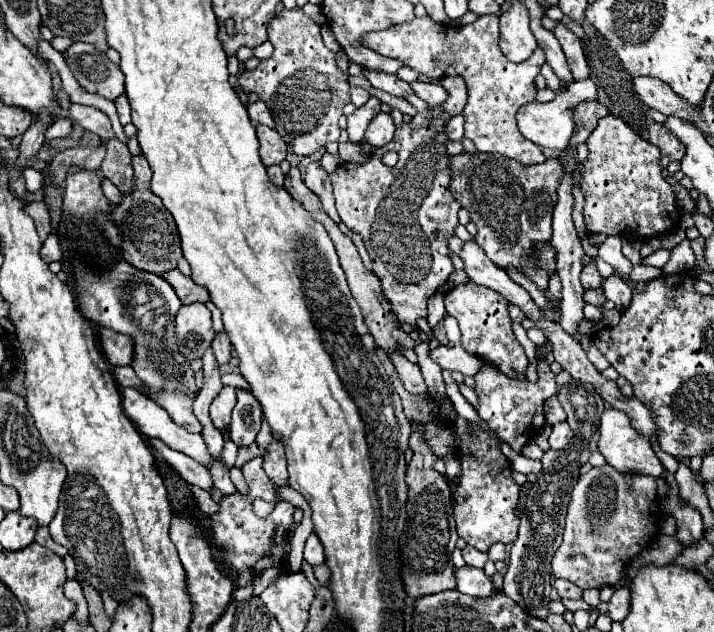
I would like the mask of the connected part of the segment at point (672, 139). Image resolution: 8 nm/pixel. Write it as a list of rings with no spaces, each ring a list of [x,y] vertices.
[[[584,21],[584,33],[586,37],[582,39],[584,45],[584,53],[586,53],[586,61],[590,65],[590,79],[596,81],[598,87],[598,101],[616,117],[620,117],[626,125],[630,125],[642,139],[650,141],[652,145],[656,145],[660,149],[660,167],[666,168],[670,161],[682,161],[684,153],[686,153],[686,145],[666,127],[656,123],[650,115],[648,115],[648,105],[644,105],[640,101],[640,97],[636,97],[634,87],[632,87],[632,77],[630,73],[622,67],[620,59],[616,57],[616,53],[610,49],[608,41],[588,23]]]

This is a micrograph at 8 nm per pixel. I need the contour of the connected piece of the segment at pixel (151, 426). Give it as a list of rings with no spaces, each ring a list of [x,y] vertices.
[[[126,387],[126,389],[122,391],[122,405],[124,405],[126,415],[138,425],[138,429],[140,429],[146,437],[160,439],[160,441],[164,441],[164,443],[166,443],[170,449],[174,449],[174,451],[188,453],[188,457],[192,457],[196,463],[200,463],[200,465],[204,465],[204,467],[210,467],[210,465],[212,465],[214,457],[208,453],[208,447],[206,447],[206,443],[202,441],[202,435],[198,435],[198,433],[188,433],[184,427],[176,425],[176,423],[170,419],[170,415],[168,415],[156,401],[152,401],[150,397],[138,393],[136,389],[128,389],[128,387]]]

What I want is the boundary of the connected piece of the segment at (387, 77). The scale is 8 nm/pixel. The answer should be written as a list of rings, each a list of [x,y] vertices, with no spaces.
[[[364,67],[364,77],[370,81],[372,87],[376,89],[382,89],[390,95],[396,95],[396,97],[406,97],[412,93],[410,85],[402,79],[398,79],[396,75],[390,75],[390,73],[384,73],[384,71],[376,71],[376,69],[368,69]]]

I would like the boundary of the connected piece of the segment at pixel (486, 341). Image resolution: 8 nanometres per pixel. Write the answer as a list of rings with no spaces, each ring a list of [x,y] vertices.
[[[466,283],[458,285],[452,291],[444,295],[444,305],[448,315],[452,315],[462,333],[462,347],[468,353],[474,355],[484,355],[488,357],[504,375],[516,377],[516,379],[526,379],[524,371],[528,369],[528,357],[518,343],[518,339],[512,333],[512,319],[508,315],[508,301],[500,297],[500,293],[492,293],[492,289],[484,289],[476,283]]]

